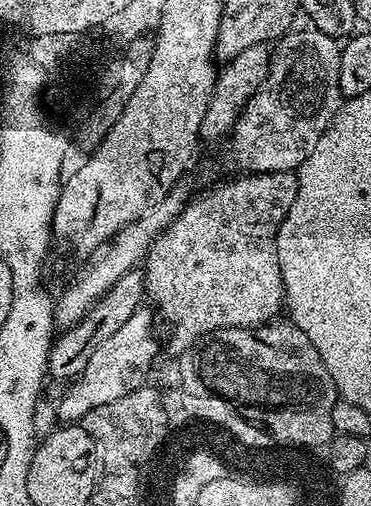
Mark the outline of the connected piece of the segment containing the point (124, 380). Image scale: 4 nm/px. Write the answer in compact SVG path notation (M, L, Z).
M149 307L137 308L132 318L128 318L128 322L124 322L124 326L120 326L120 330L112 334L112 338L96 346L92 358L88 358L88 366L84 366L81 374L67 387L71 388L63 394L62 401L58 404L58 416L62 419L59 421L80 422L96 406L124 398L147 383L146 375L158 356L154 320L156 321L155 313Z

